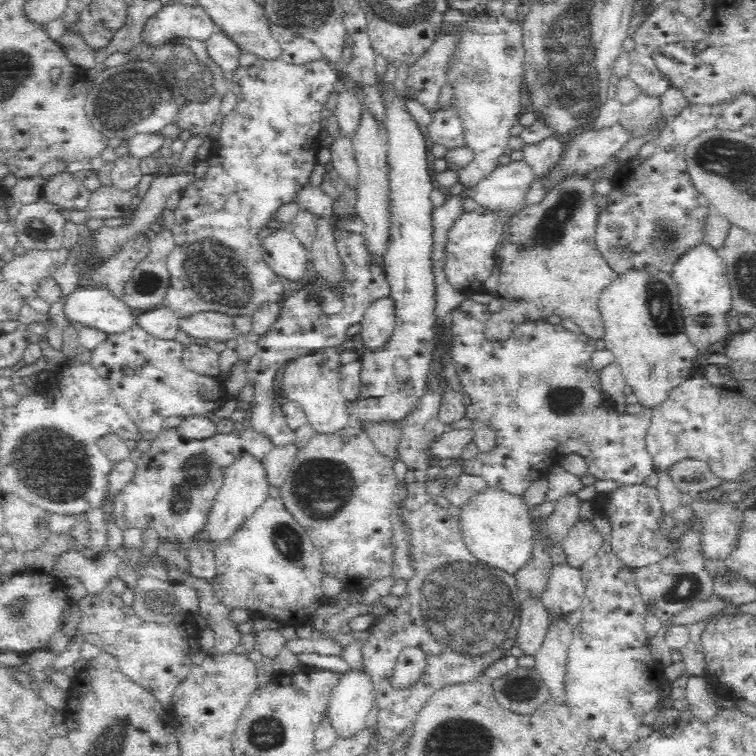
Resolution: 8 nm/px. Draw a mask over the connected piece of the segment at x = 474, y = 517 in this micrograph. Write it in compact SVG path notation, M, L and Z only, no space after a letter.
M480 488L458 506L458 527L467 549L483 563L506 572L520 570L532 550L532 518L521 495L502 488Z

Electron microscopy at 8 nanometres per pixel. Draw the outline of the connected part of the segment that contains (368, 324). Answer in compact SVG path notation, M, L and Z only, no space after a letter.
M384 297L375 300L364 313L362 330L359 332L362 336L362 346L371 348L380 348L386 342L390 332L395 326L395 302L393 298Z

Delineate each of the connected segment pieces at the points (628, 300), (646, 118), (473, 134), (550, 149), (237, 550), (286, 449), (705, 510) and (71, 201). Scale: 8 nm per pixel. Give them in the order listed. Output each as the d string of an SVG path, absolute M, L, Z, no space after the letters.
M630 269L617 274L598 295L598 314L604 327L605 348L615 356L621 366L624 378L633 389L639 404L652 408L661 404L670 390L689 378L690 370L696 367L701 355L689 341L685 329L685 320L679 301L679 288L671 273L662 269Z
M640 93L632 102L623 105L619 122L628 129L644 130L660 113L661 97Z
M486 8L466 14L466 20L449 32L450 56L442 72L442 92L450 92L450 109L459 117L465 144L475 158L472 164L458 171L459 182L476 185L495 169L497 161L509 146L510 129L522 114L520 92L525 68L522 26L518 20L502 13L492 16Z
M554 135L538 144L525 145L522 149L525 155L523 160L533 168L536 177L543 176L543 173L559 160L563 143L562 138Z
M269 497L255 508L242 524L230 532L230 536L217 541L215 548L216 572L210 580L214 597L230 610L242 609L262 612L265 616L278 619L280 611L292 616L306 618L315 616L316 608L328 604L320 582L325 575L318 551L312 545L309 532L284 506L283 499Z
M292 442L276 444L263 458L267 476L271 485L279 487L286 480L287 473L294 464L294 459L300 448Z
M695 499L691 503L693 514L697 514L703 518L702 536L700 544L700 555L702 555L703 564L710 561L722 562L725 561L731 552L737 548L738 544L738 516L741 512L735 510L734 505L716 504L714 501L707 503L706 501Z
M66 170L50 176L43 189L43 198L56 206L70 210L86 210L89 191L84 182L77 180Z

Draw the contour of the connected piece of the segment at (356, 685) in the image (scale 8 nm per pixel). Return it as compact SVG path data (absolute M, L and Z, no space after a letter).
M350 672L341 676L329 698L327 717L335 740L352 738L366 727L366 718L372 709L372 683L362 674Z

